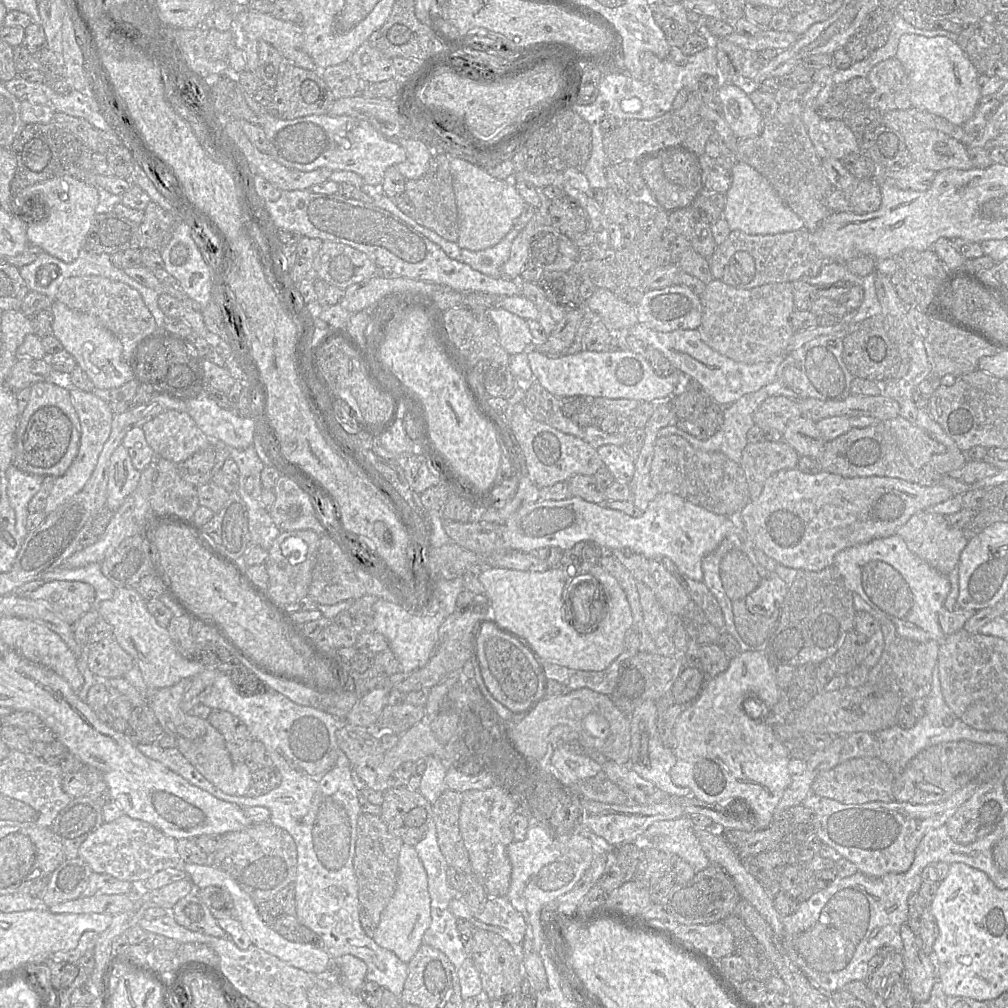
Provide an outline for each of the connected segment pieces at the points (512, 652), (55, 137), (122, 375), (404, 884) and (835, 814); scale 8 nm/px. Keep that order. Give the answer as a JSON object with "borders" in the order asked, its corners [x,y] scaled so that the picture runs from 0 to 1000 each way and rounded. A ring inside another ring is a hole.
{"borders":[[[[481,619],[473,635],[480,679],[491,694],[510,707],[522,707],[541,689],[542,675],[530,650],[513,634]]],[[[30,122],[15,137],[10,145],[17,161],[16,170],[11,180],[12,212],[24,219],[27,213],[21,213],[15,208],[15,195],[28,185],[42,182],[60,175],[70,175],[87,184],[97,185],[96,171],[91,160],[92,150],[76,134],[53,122]]],[[[59,299],[53,300],[51,309],[53,332],[75,356],[77,363],[87,372],[95,385],[117,385],[133,375],[131,364],[122,356],[120,338],[95,314],[69,307]]],[[[400,837],[395,849],[395,869],[392,885],[378,906],[370,933],[405,955],[420,937],[419,930],[428,917],[427,888],[423,863],[411,839]]],[[[981,761],[976,769],[960,776],[945,787],[940,793],[923,798],[907,798],[903,796],[875,796],[866,795],[857,798],[836,798],[829,794],[804,787],[797,795],[797,799],[807,806],[807,818],[810,830],[817,837],[828,842],[836,851],[847,856],[853,865],[862,870],[875,870],[881,866],[897,866],[904,860],[908,843],[916,829],[924,822],[938,818],[938,815],[949,803],[965,788],[971,777],[978,774],[978,768],[984,765]]]]}

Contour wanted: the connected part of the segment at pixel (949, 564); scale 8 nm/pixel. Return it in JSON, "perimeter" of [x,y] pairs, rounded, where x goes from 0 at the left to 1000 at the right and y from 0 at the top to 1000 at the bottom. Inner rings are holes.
{"perimeter":[[[924,505],[912,507],[894,522],[889,530],[895,533],[904,548],[918,556],[936,570],[940,570],[950,563],[952,551],[958,543],[961,531],[957,526],[943,523],[938,512],[925,508]]]}

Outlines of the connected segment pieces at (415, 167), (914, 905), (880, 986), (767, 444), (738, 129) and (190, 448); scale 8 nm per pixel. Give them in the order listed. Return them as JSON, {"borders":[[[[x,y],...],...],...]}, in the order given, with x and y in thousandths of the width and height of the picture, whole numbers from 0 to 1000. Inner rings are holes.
{"borders":[[[[387,138],[399,145],[403,150],[403,159],[393,164],[394,169],[403,179],[414,179],[425,169],[431,151],[425,144],[412,138]]],[[[912,884],[901,890],[900,916],[909,930],[914,933],[914,940],[919,947],[926,945],[926,938],[931,930],[932,921],[921,895]]],[[[887,943],[878,949],[875,956],[865,967],[860,966],[862,980],[877,992],[885,977],[892,972],[898,973],[898,958],[895,945]]],[[[778,437],[742,438],[737,445],[733,460],[741,476],[744,496],[754,492],[759,477],[765,471],[774,466],[790,464],[793,453],[792,449]]],[[[720,82],[713,86],[716,115],[732,137],[748,136],[757,126],[757,115],[743,96],[742,82]]],[[[168,407],[159,410],[140,424],[156,453],[174,460],[205,444],[210,438],[185,408]]]]}

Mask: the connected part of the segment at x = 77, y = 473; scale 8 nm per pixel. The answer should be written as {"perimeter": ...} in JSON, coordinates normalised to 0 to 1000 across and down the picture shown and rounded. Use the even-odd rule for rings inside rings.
{"perimeter":[[[69,385],[69,392],[79,418],[80,432],[78,446],[64,470],[55,475],[43,506],[45,511],[53,508],[84,482],[95,463],[98,451],[110,430],[113,409],[108,400],[96,394],[91,389],[85,389],[77,385]]]}

